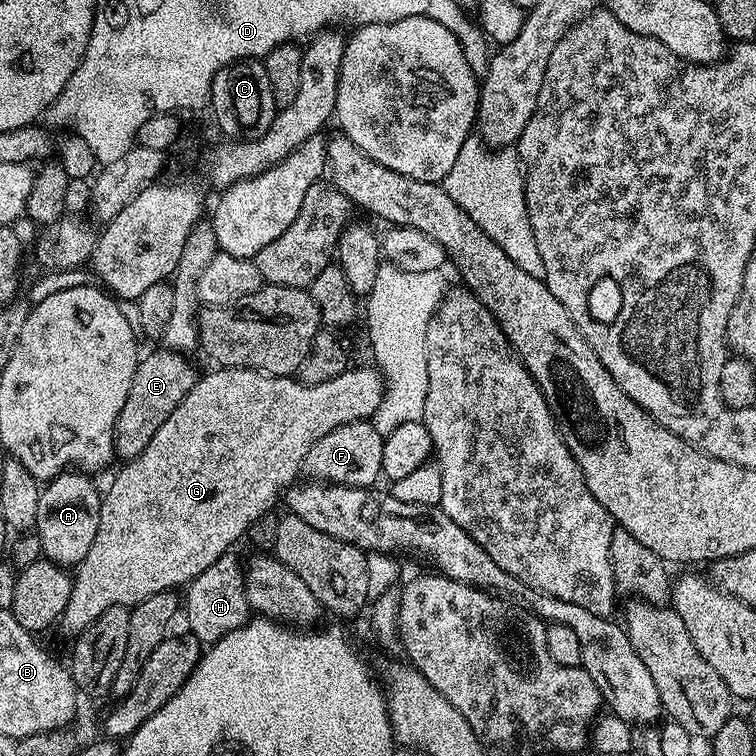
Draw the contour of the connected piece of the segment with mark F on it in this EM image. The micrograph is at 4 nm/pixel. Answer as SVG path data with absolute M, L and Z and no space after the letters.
M359 420L330 430L326 438L318 438L306 454L303 471L309 472L311 479L325 484L345 484L351 488L371 488L382 476L382 446L384 437L368 421Z

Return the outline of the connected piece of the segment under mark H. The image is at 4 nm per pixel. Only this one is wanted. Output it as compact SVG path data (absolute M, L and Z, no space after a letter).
M225 554L218 558L218 562L213 562L194 578L192 583L187 585L185 595L182 600L183 615L188 615L187 631L200 640L201 645L211 646L218 643L223 636L238 630L250 619L250 609L248 599L244 593L244 568L242 560L233 554Z

